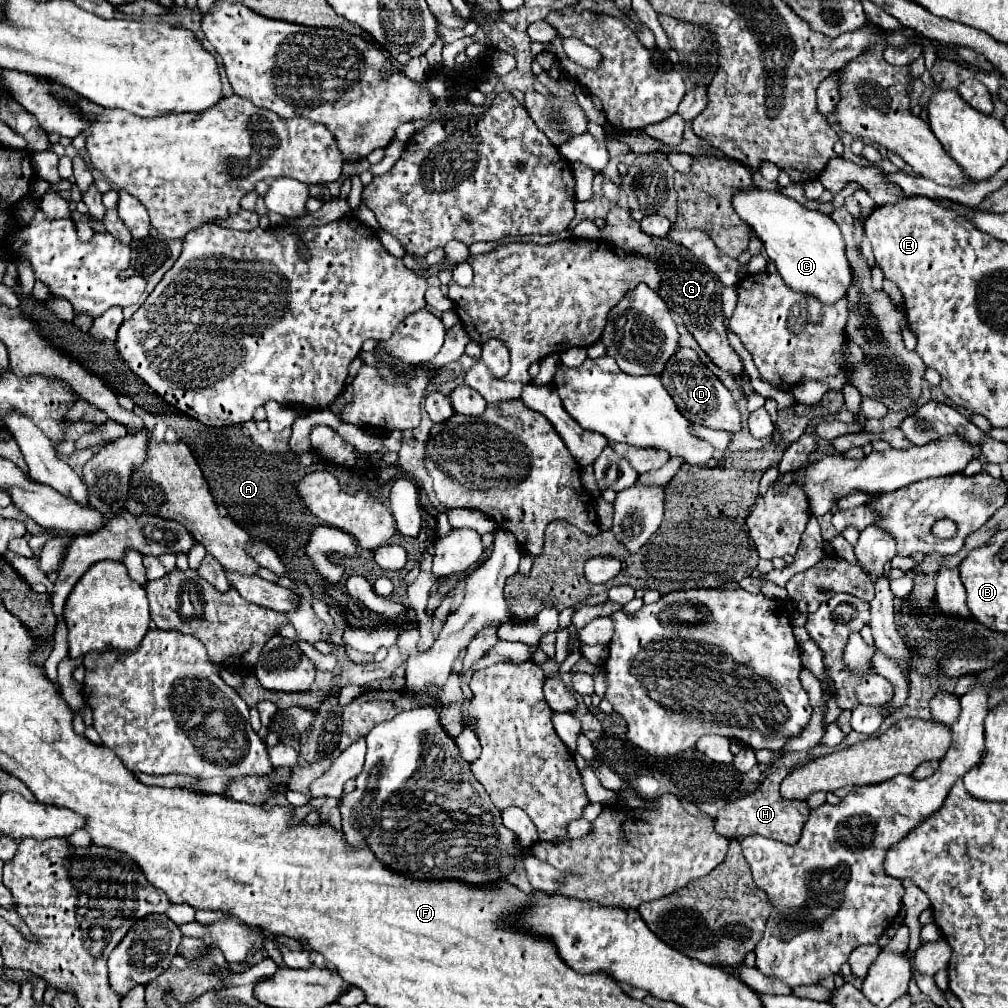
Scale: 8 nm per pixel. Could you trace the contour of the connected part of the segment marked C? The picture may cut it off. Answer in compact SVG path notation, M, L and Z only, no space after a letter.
M757 187L735 191L733 209L761 239L769 259L777 265L779 275L789 287L815 295L825 305L831 305L847 295L851 267L845 255L841 231L829 215L807 209L781 191L767 191Z

